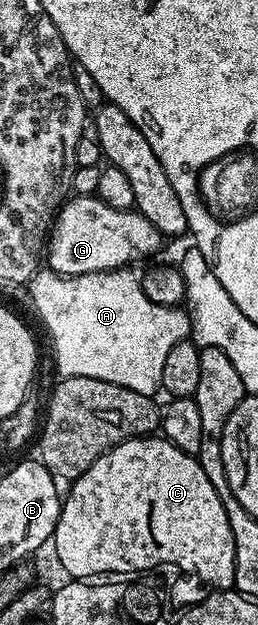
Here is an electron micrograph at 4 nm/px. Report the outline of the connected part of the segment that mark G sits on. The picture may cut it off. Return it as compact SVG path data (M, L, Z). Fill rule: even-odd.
M93 195L69 197L61 204L47 236L47 267L57 275L116 271L128 268L132 259L155 254L161 243L163 237L155 225L136 209L111 209L111 205Z

